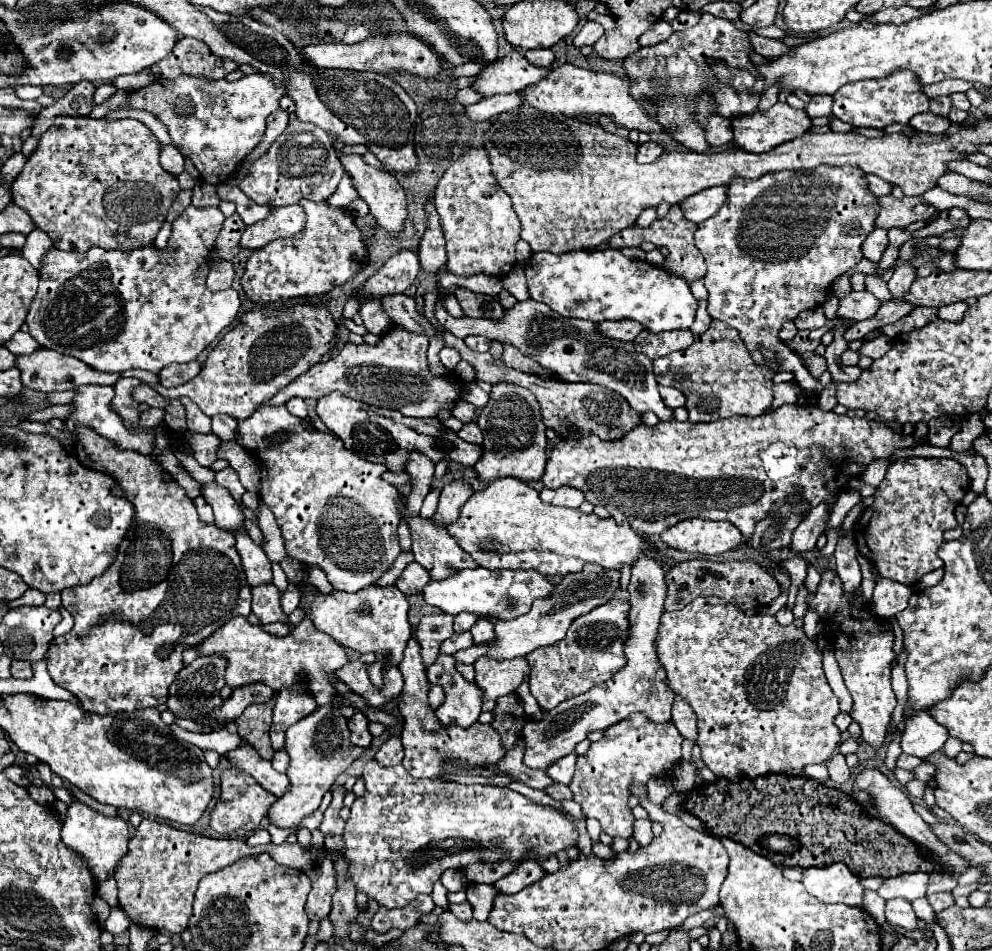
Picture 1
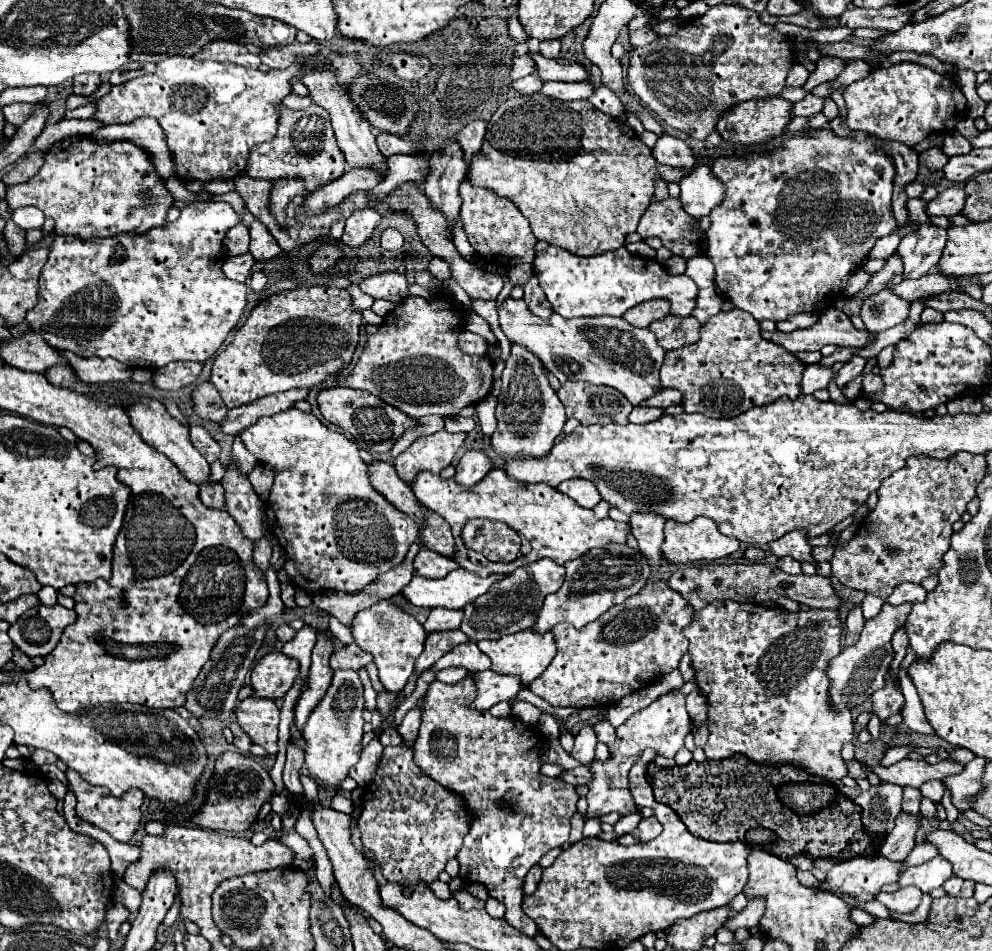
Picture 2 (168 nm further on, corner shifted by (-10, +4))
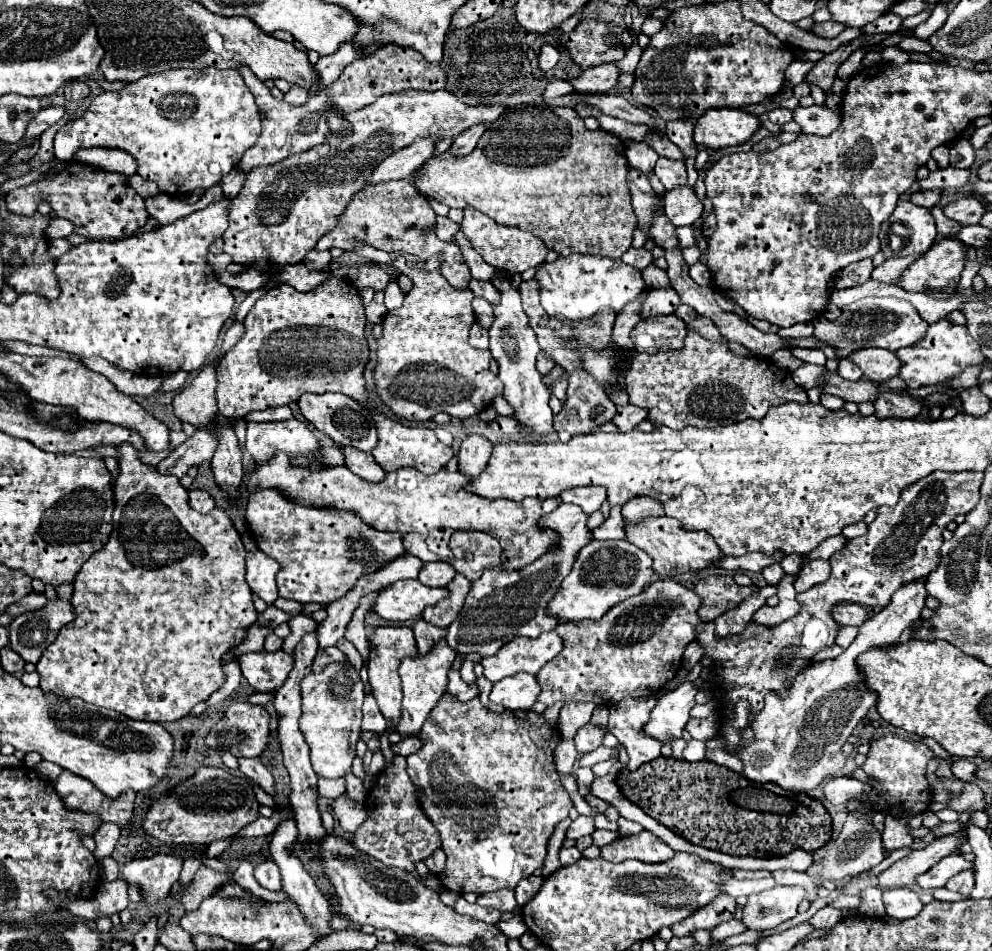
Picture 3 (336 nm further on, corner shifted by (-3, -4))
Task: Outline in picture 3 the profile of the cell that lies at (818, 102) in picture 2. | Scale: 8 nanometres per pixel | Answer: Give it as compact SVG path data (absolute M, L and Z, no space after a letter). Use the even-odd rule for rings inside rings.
M771 109L771 111L767 113L767 117L769 117L769 121L779 123L779 125L783 125L783 123L787 123L787 121L793 119L793 115L791 115L789 109Z

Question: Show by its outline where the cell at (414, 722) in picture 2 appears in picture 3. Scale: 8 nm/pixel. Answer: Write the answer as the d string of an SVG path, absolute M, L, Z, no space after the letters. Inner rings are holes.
M441 641L441 645L435 645L425 657L405 657L399 665L399 677L403 683L403 717L397 727L403 735L417 735L423 727L423 721L431 713L431 709L437 705L441 695L447 689L447 671L453 665L457 653L447 645L447 641Z

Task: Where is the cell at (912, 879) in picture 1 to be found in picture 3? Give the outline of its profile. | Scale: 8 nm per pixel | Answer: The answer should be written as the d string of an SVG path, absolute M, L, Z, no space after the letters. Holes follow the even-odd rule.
M953 853L945 859L941 859L939 863L935 863L927 873L923 873L921 877L917 877L917 883L921 889L929 891L929 889L937 889L937 887L945 887L945 883L959 873L961 869L970 869L974 865L972 862L965 861L961 853Z

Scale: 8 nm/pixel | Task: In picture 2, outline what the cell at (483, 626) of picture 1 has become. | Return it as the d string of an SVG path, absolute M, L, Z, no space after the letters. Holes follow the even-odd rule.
M518 631L514 635L498 637L496 641L478 641L478 647L482 653L486 653L490 657L494 673L516 675L516 677L520 677L520 681L524 681L524 685L530 685L536 677L540 677L556 655L556 645L554 645L552 633L536 635L532 631Z

